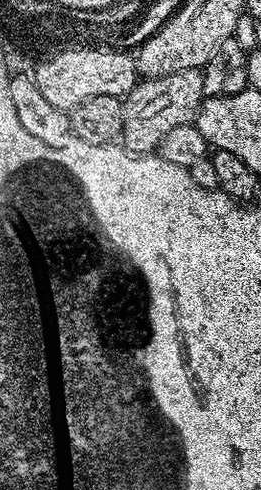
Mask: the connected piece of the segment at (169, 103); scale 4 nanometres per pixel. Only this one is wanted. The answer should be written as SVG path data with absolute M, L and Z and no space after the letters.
M201 70L171 72L171 76L138 81L133 91L125 95L121 104L120 145L132 154L153 154L160 147L167 132L179 128L179 124L196 123L197 113L206 97Z

